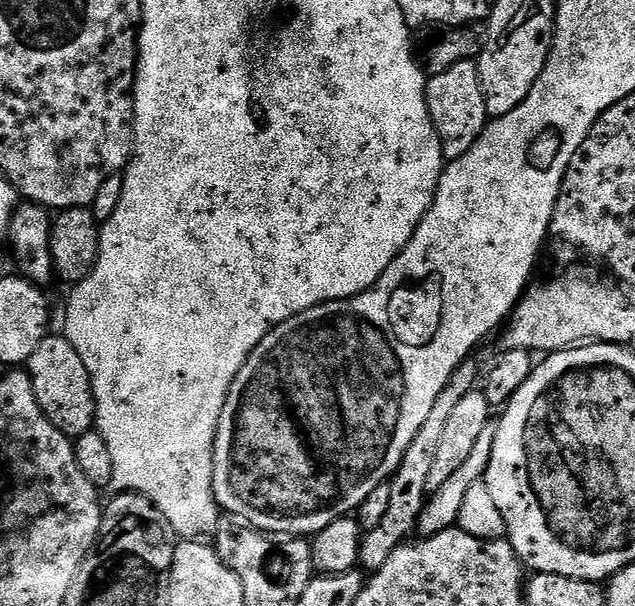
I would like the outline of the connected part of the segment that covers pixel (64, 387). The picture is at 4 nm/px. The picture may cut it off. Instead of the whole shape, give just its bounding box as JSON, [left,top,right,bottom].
[28,336,95,439]

